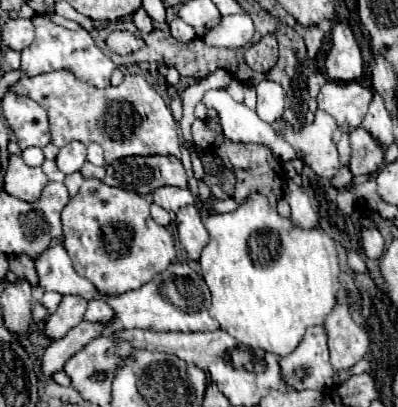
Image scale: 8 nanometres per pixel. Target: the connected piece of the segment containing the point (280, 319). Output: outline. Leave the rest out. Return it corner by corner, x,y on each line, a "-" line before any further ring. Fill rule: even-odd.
251,193
241,205
239,209
235,209
233,213
223,213
223,215
211,215
207,217
207,221
203,219
203,225
207,227
209,231
209,243
203,247
203,253
201,253
201,259
199,259
199,265
201,265
201,275
211,291
211,297
213,297
213,303
211,303
211,315
213,319
219,321
221,329
225,329
229,335
233,335
239,343
245,343
247,347
253,347
253,349
263,349
263,351
269,351
269,353
275,353
279,357
285,357
289,355
291,351
295,351
295,347
301,343
305,331
309,327
315,327
315,325
323,325
327,315
333,311
335,303
337,303
337,293
339,293
339,273
341,273
341,267
339,267
339,257
337,257
337,249
335,249
335,241
331,239
329,233
325,233
323,229
315,227
315,229
301,229
297,227
289,217
281,217
277,213
275,207
271,207
269,199
261,193

